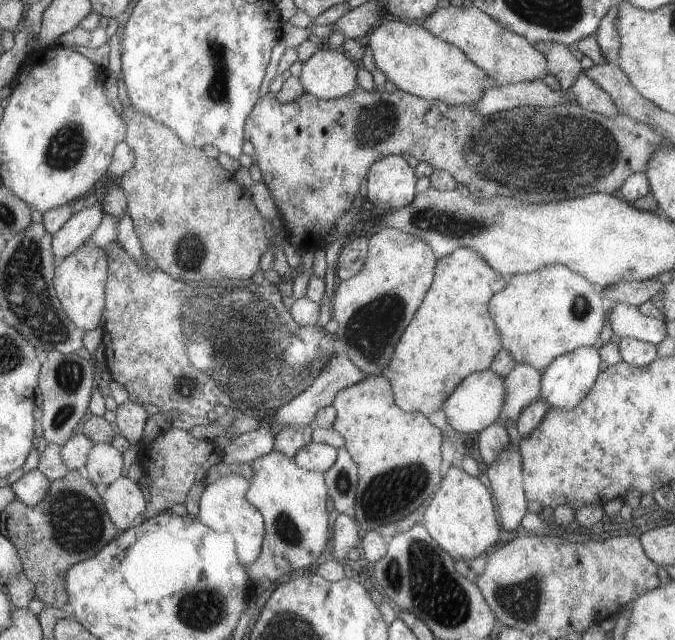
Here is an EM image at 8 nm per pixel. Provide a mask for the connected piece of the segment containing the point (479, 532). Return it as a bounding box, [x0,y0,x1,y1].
[421,466,499,561]

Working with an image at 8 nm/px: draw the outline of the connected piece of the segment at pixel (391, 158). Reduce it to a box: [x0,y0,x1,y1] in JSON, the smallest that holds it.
[365,155,415,210]

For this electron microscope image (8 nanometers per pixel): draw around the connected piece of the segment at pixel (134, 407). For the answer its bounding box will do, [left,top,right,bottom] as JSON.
[113,401,148,446]

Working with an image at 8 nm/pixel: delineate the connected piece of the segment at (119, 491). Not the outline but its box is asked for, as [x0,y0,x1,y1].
[102,475,146,532]

